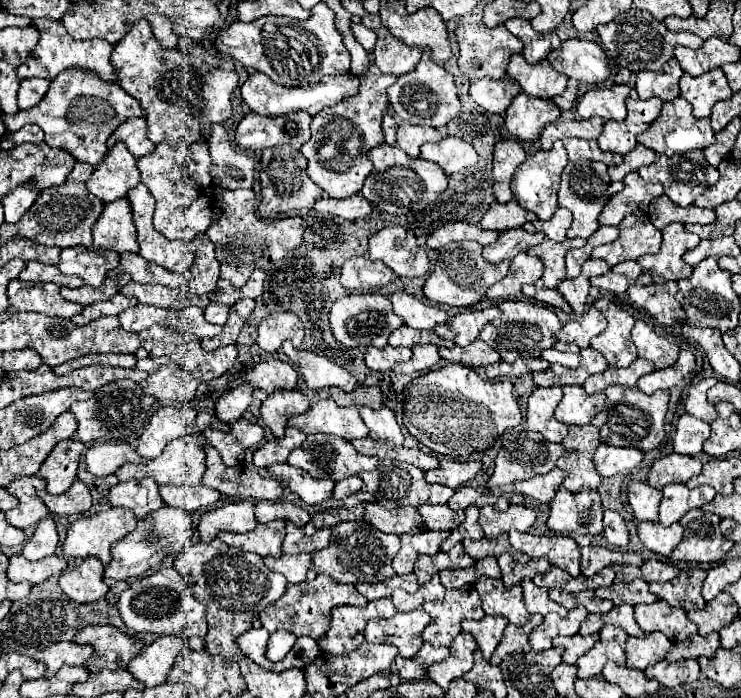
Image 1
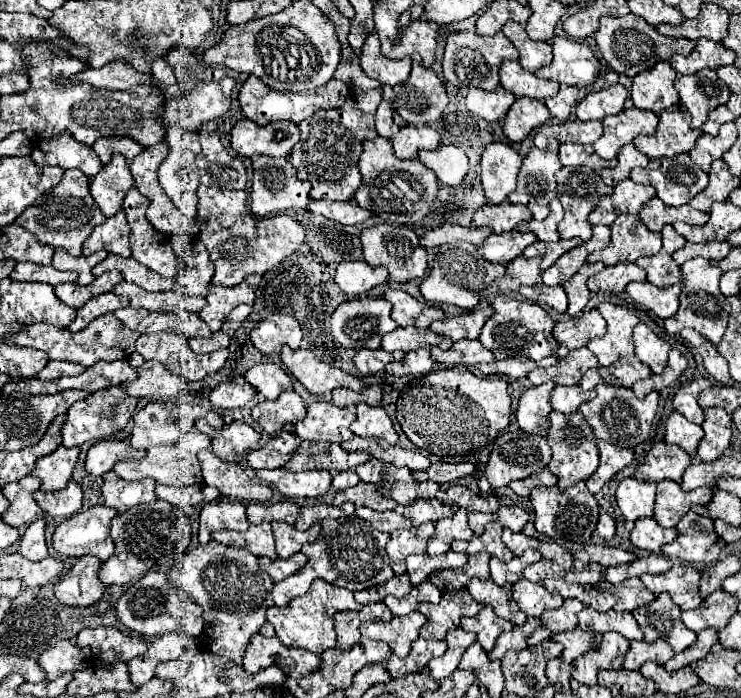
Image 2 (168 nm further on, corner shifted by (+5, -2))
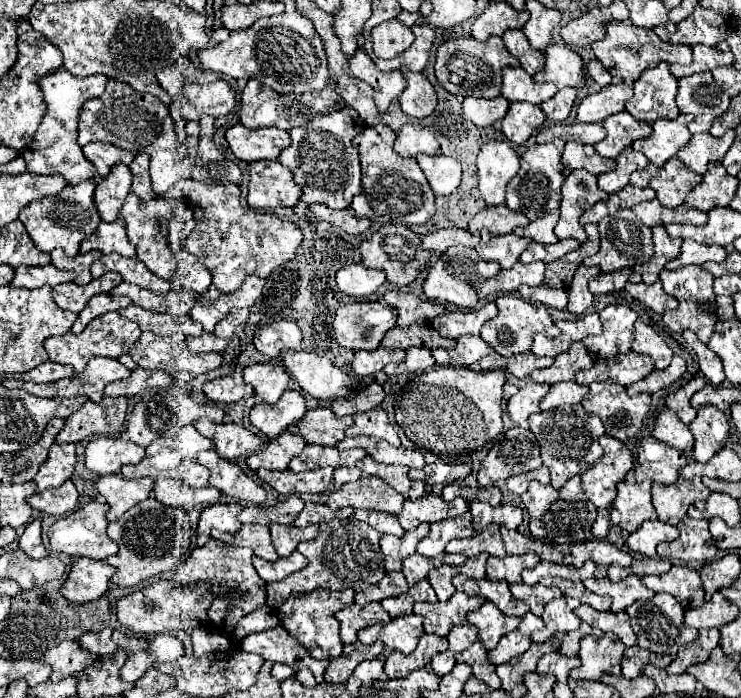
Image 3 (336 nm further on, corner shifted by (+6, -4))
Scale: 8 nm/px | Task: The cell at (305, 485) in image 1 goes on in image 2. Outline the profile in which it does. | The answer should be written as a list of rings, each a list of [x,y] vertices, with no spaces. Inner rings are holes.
[[[257,470],[257,478],[271,488],[277,488],[287,498],[317,498],[331,488],[331,474],[313,470],[313,472],[287,472],[279,470]]]

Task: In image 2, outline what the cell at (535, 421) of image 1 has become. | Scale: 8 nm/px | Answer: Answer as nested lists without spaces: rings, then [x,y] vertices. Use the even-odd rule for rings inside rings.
[[[545,382],[541,386],[533,386],[523,392],[515,412],[517,424],[521,426],[521,430],[529,434],[539,434],[539,436],[547,434],[547,414],[551,412],[549,394],[553,388],[555,384]]]

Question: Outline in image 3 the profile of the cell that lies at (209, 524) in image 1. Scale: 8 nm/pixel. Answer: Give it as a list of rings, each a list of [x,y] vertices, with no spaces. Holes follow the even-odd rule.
[[[214,504],[204,508],[198,522],[198,546],[204,546],[210,540],[212,528],[218,528],[222,532],[238,532],[242,528],[242,522],[238,520],[240,512],[240,504]]]

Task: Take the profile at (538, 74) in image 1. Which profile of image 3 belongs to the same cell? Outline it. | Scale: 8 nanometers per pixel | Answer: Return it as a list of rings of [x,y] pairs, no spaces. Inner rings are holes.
[[[506,68],[502,74],[502,96],[508,102],[526,100],[530,104],[540,104],[558,92],[554,84],[536,84],[532,76],[528,76],[522,68]]]

